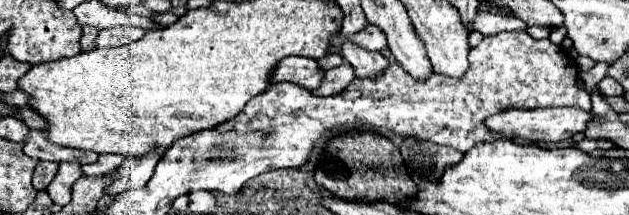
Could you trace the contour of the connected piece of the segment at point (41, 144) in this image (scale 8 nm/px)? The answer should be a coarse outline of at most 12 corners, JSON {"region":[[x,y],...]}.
{"region":[[30,131],[24,139],[28,157],[40,161],[94,163],[92,151],[58,147],[44,131]]}

